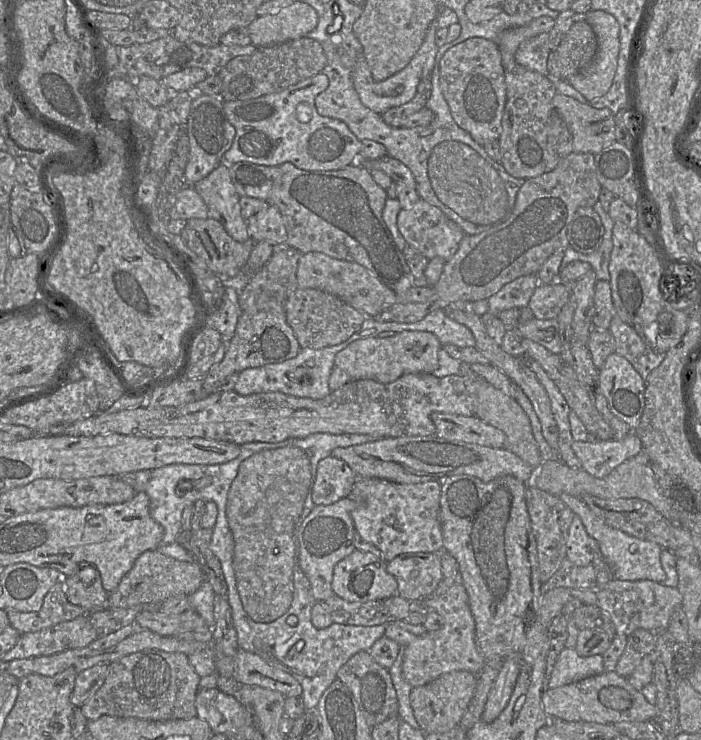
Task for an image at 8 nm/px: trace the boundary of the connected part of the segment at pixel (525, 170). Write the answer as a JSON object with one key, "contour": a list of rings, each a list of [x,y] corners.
{"contour":[[[517,64],[513,70],[505,71],[505,88],[506,88],[506,103],[505,103],[502,121],[501,121],[502,131],[498,138],[500,152],[501,152],[501,164],[503,165],[503,167],[505,168],[508,174],[510,174],[515,178],[522,178],[522,179],[537,177],[543,173],[552,171],[553,169],[556,168],[556,166],[560,163],[562,159],[564,159],[567,155],[573,152],[571,132],[569,131],[567,125],[559,116],[559,114],[557,113],[557,111],[555,110],[552,104],[553,97],[557,93],[554,84],[548,79],[547,76],[542,75],[536,71],[526,69],[525,67]]]}

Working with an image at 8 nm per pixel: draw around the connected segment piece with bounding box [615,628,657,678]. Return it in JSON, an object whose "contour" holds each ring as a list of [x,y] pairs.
{"contour":[[[639,628],[627,638],[625,650],[620,657],[615,671],[628,678],[641,660],[652,653],[656,646],[657,632]]]}

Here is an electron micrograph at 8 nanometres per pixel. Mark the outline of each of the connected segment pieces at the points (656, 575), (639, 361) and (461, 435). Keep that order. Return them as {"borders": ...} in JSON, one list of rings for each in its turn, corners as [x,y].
{"borders":[[[[562,493],[558,496],[581,521],[588,533],[594,538],[600,548],[600,555],[611,566],[614,578],[627,581],[651,580],[663,583],[666,574],[663,570],[660,555],[663,548],[654,542],[642,540],[608,526],[601,518],[592,512],[582,498]]],[[[615,314],[612,318],[609,330],[615,339],[615,351],[625,357],[633,365],[635,370],[645,380],[646,388],[646,379],[648,378],[648,375],[652,370],[660,365],[666,353],[655,352],[648,344],[644,342],[637,332],[630,325],[622,321],[617,314]]],[[[434,412],[431,414],[431,419],[436,428],[435,435],[440,438],[450,441],[462,441],[491,448],[504,448],[505,434],[494,426],[482,421],[475,415],[463,416],[443,412]]]]}

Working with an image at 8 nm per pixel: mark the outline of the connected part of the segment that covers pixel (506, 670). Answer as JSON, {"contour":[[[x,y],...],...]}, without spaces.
{"contour":[[[511,654],[504,658],[499,673],[488,694],[481,721],[490,723],[494,721],[507,706],[521,668],[519,654]]]}

